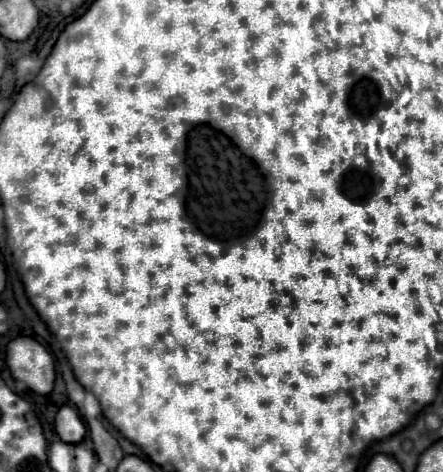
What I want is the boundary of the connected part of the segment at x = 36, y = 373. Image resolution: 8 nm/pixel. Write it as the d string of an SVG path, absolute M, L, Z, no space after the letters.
M17 336L7 344L7 366L15 380L25 382L37 394L49 394L55 380L53 356L47 348L29 336Z

